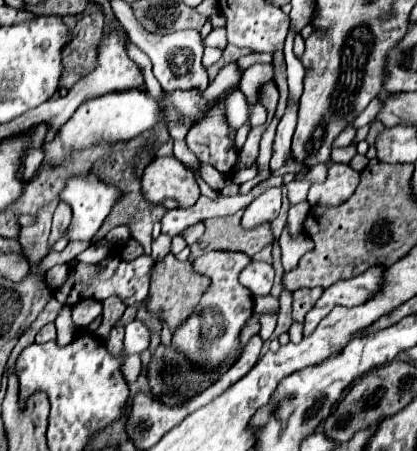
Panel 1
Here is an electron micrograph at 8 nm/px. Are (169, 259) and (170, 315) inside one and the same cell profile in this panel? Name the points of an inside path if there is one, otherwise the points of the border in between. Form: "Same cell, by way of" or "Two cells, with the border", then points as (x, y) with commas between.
Same cell, by way of (179, 304)

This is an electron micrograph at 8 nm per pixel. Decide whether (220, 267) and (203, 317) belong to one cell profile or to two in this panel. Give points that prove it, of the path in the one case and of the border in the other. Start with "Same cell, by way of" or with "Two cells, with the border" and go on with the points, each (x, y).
Same cell, by way of (216, 292)

